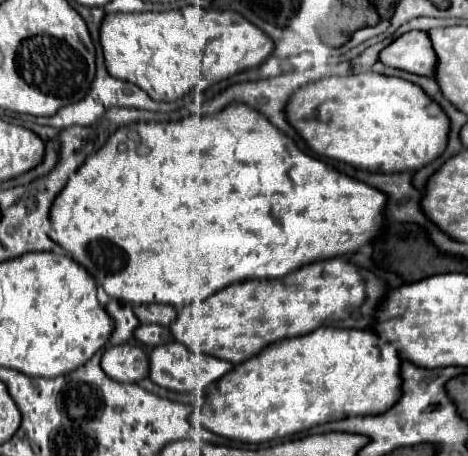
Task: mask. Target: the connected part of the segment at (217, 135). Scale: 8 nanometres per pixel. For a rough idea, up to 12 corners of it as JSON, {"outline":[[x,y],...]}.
{"outline":[[247,104],[119,128],[49,234],[203,302],[379,240],[387,194]]}

